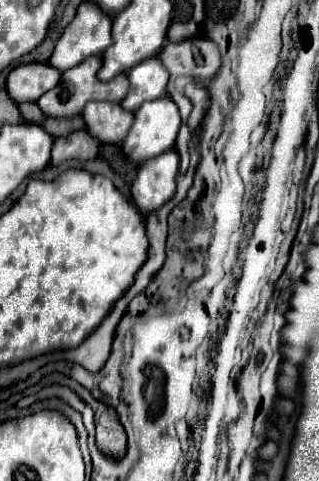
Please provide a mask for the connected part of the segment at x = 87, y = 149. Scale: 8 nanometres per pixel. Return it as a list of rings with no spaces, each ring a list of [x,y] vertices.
[[[86,129],[74,131],[66,137],[54,139],[52,165],[58,167],[66,159],[82,159],[82,161],[94,159],[98,155],[98,151],[100,151],[100,143],[96,139],[92,139]]]

